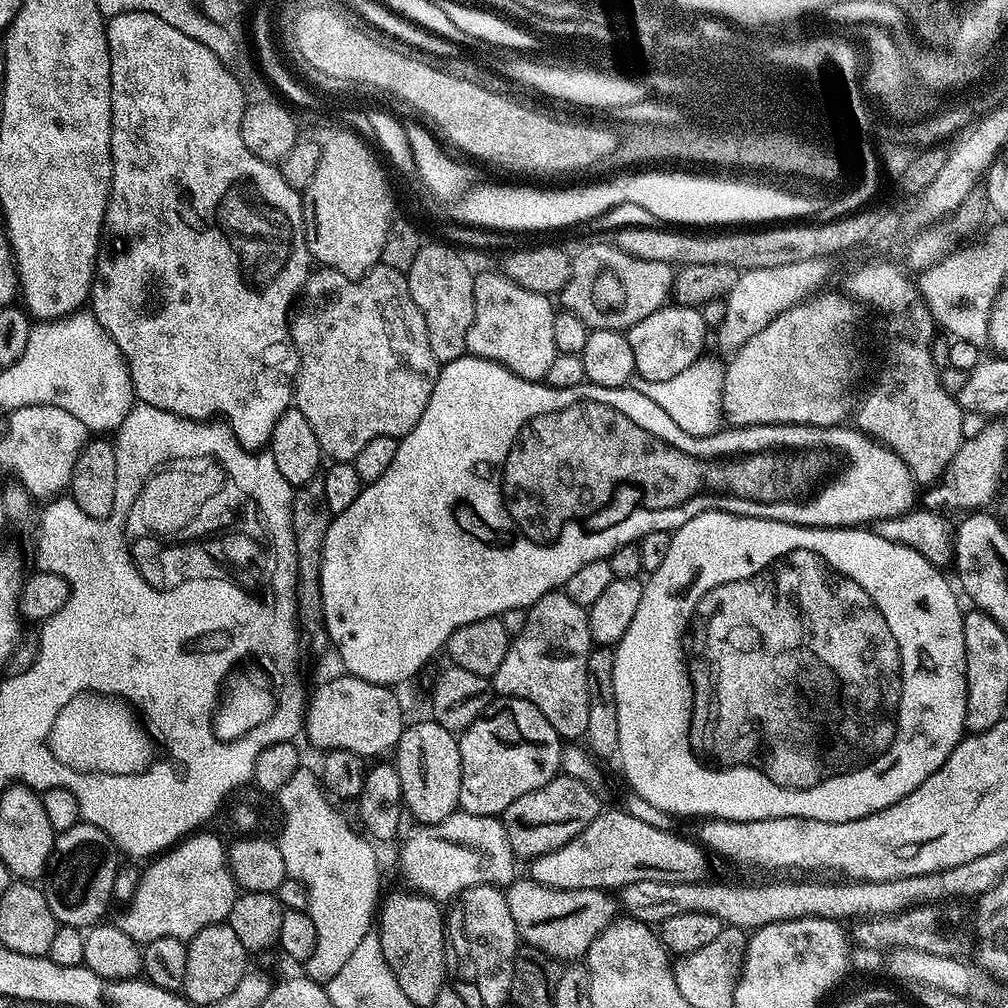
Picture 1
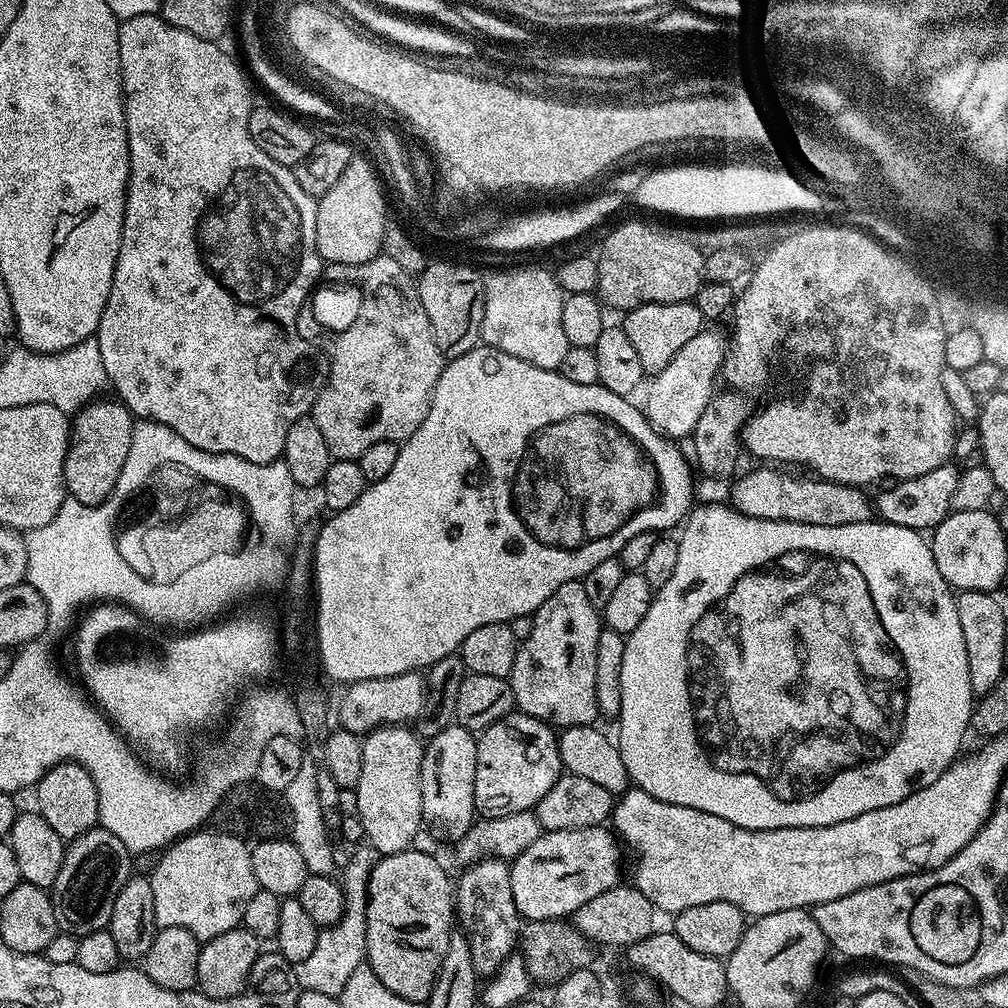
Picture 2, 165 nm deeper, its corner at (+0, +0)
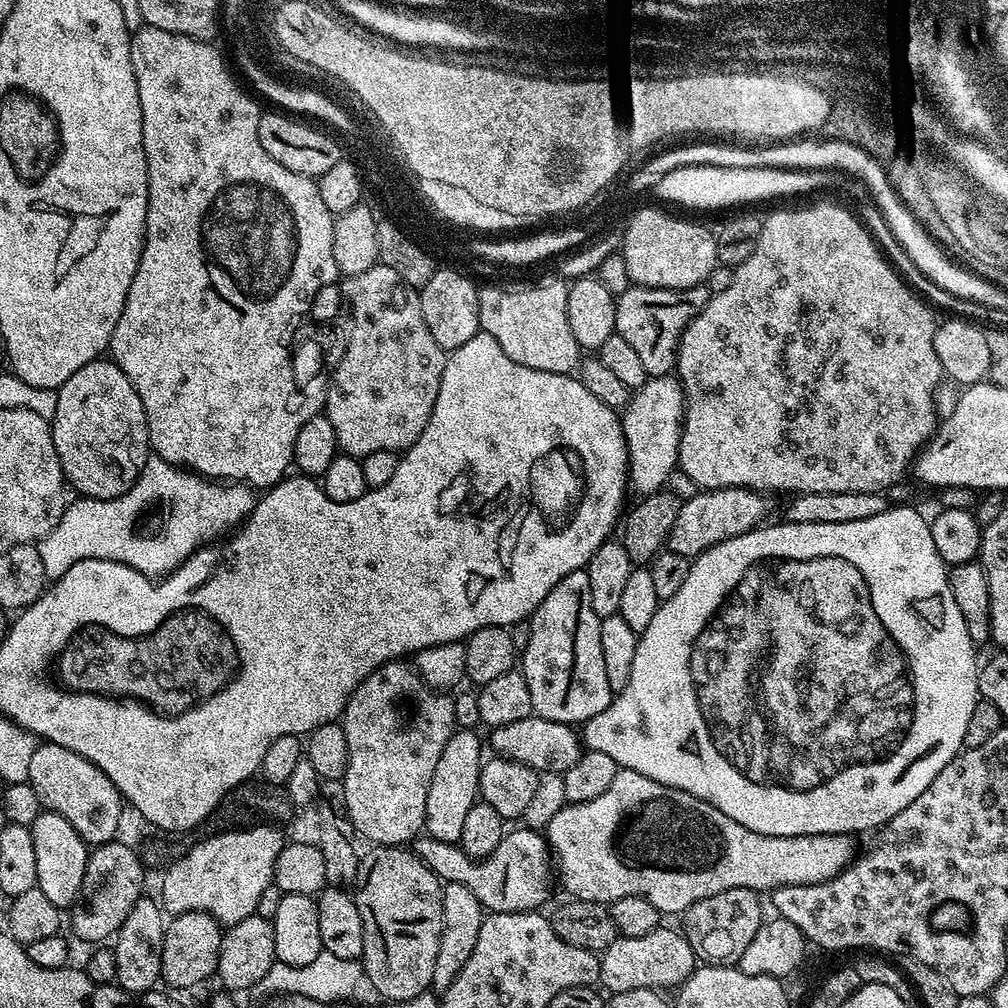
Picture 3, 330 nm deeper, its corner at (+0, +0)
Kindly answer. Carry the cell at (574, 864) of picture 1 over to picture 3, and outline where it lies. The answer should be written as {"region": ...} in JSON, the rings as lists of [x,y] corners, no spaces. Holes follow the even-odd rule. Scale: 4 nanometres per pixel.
{"region":[[[519,826],[505,831],[502,842],[483,860],[473,861],[457,845],[450,842],[438,842],[424,834],[415,841],[416,857],[444,884],[470,886],[474,898],[489,913],[494,912],[534,912],[543,909],[554,884],[554,857],[547,839],[537,829]]]}

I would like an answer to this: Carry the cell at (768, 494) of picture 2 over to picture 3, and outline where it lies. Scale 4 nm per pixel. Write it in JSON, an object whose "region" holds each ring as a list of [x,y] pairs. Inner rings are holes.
{"region":[[[709,488],[695,494],[697,496],[685,499],[681,503],[678,518],[674,521],[674,530],[670,530],[666,548],[674,554],[682,554],[689,558],[701,556],[706,550],[718,546],[718,542],[738,538],[738,534],[751,532],[753,528],[763,525],[769,519],[769,497],[752,488]]]}

